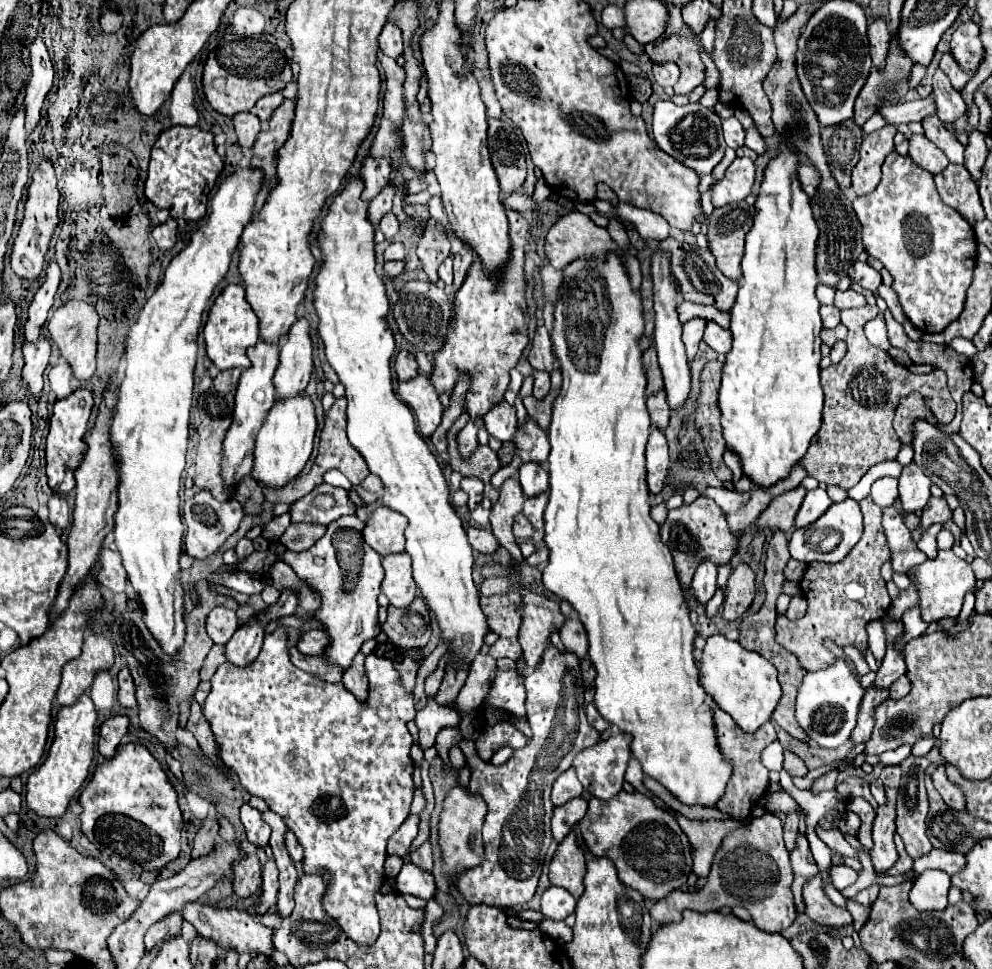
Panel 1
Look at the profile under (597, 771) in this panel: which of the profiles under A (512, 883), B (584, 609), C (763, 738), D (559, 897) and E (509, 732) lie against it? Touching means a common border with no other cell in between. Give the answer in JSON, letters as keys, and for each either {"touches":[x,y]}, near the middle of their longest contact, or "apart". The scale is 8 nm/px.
{"A":{"touches":[584,749]},"B":{"touches":[630,739]},"C":"apart","D":"apart","E":"apart"}

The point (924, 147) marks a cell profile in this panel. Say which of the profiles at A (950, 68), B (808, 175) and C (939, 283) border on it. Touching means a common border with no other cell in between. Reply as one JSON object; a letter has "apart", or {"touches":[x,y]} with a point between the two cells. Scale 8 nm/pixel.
{"A":"apart","B":"apart","C":{"touches":[919,165]}}

